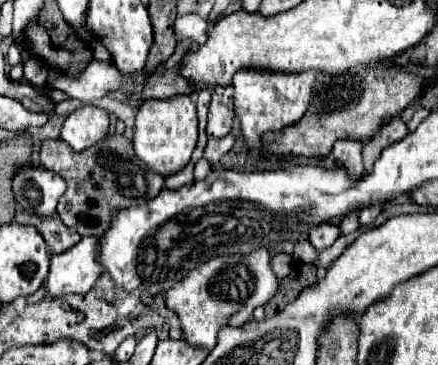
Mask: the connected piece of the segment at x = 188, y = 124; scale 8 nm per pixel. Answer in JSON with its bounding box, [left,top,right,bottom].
[133,96,197,176]

